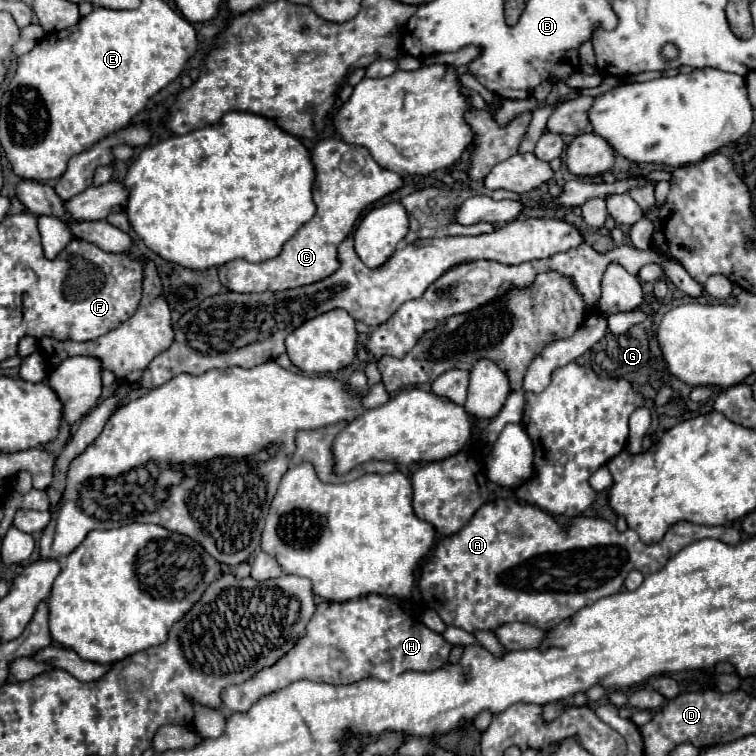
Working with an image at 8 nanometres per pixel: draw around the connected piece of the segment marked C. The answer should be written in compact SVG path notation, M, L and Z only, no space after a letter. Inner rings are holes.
M339 136L321 140L313 150L315 164L315 184L313 200L317 204L315 216L303 224L297 234L285 242L281 254L273 260L251 264L247 260L231 260L219 268L219 280L225 288L233 292L279 292L287 288L297 288L313 284L331 276L339 268L337 246L353 232L359 214L373 202L385 198L403 186L403 178L397 172L381 168L365 146L347 144Z

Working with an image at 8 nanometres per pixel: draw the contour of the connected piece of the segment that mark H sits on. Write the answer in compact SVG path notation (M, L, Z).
M369 594L349 602L321 602L313 620L307 624L307 634L287 656L261 670L255 678L225 688L221 698L231 712L247 712L263 696L279 692L297 680L325 682L333 686L347 686L365 678L391 680L393 676L411 670L433 672L447 662L449 652L451 644L443 634L413 620L391 598Z

